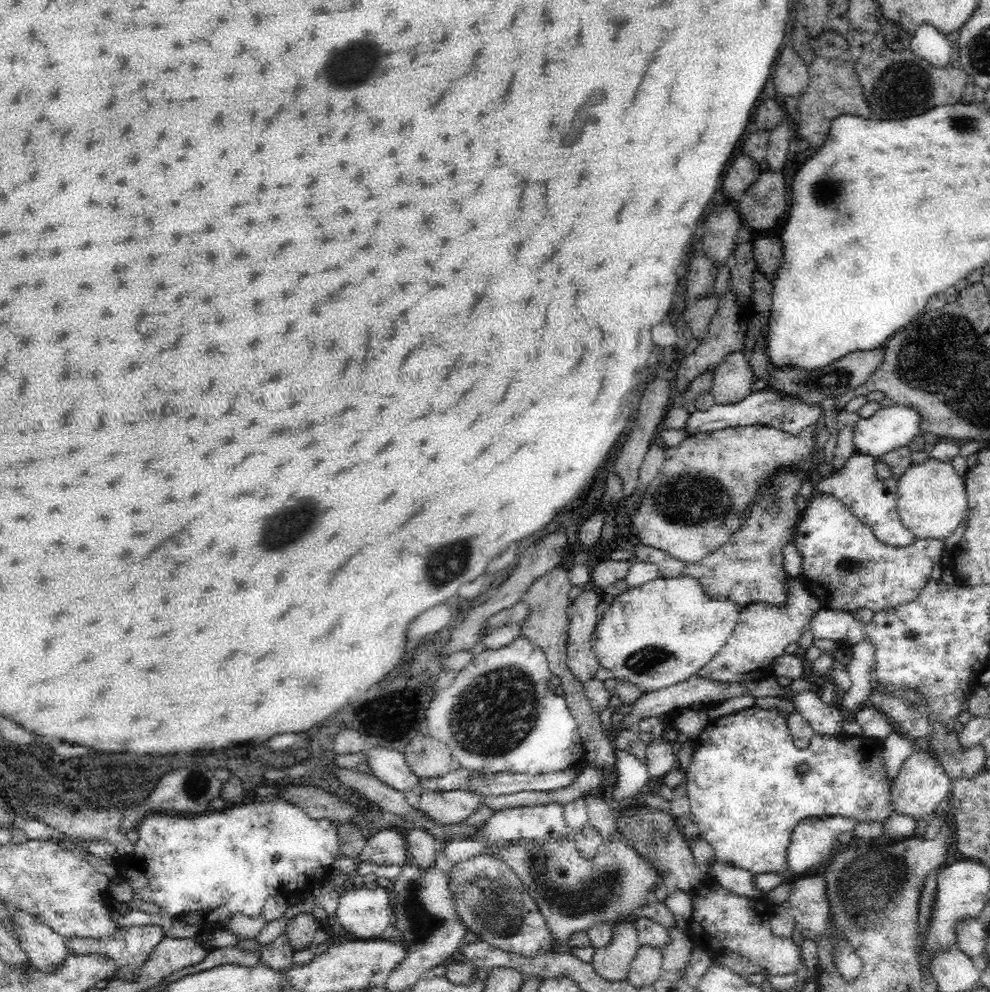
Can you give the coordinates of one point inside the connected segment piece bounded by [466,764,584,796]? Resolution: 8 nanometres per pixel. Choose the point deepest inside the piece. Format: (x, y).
(504, 782)

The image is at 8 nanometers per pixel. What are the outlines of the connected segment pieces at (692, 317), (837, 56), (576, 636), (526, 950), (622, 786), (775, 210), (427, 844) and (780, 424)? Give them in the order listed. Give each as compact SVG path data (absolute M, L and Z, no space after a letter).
M712 292L708 298L702 298L702 300L696 300L696 302L690 302L684 310L684 320L688 322L688 328L692 332L692 336L700 342L706 332L708 332L708 326L718 310L718 296L716 292Z
M826 28L826 32L812 40L814 60L810 62L810 88L804 96L798 98L798 118L800 126L794 128L796 136L808 140L810 146L824 146L826 138L830 134L832 120L838 116L870 116L870 106L866 104L864 90L860 86L860 80L854 72L856 68L856 52L848 46L846 38L842 38L838 32Z
M596 588L582 590L582 594L572 600L568 610L570 630L568 630L568 668L584 684L590 678L596 678L600 662L592 650L592 636L598 626L596 606L602 600L602 592Z
M476 854L452 866L454 868L448 872L448 886L456 912L468 930L502 952L526 958L542 954L544 946L550 942L548 922L510 864L494 856Z
M616 750L616 770L618 770L618 782L614 786L614 790L618 792L620 798L632 800L646 782L650 782L650 772L646 762L638 760L634 754L626 752L626 750Z
M762 172L758 180L742 194L738 212L754 230L772 230L784 224L788 214L786 184L782 172Z
M410 828L410 832L406 834L406 842L408 842L408 862L412 866L420 870L434 868L438 840L430 832Z
M758 390L758 392L750 392L742 402L732 404L732 406L724 406L724 404L714 404L710 410L706 412L692 412L684 430L690 436L696 436L698 432L712 432L712 430L724 430L724 428L736 428L736 426L752 426L752 424L766 424L790 434L800 434L802 428L808 428L808 424L814 424L820 420L822 406L818 404L806 404L802 398L794 396L786 396L782 392L774 392L774 390Z

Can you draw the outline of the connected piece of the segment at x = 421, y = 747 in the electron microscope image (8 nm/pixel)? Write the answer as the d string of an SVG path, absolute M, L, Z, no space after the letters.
M418 732L402 754L406 756L410 772L418 778L440 778L452 772L452 750L430 734L426 736Z

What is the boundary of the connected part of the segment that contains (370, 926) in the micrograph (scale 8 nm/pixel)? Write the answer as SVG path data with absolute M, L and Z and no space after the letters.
M354 886L352 890L342 892L334 918L342 924L346 932L356 936L358 940L378 940L382 932L390 926L390 902L390 888Z

